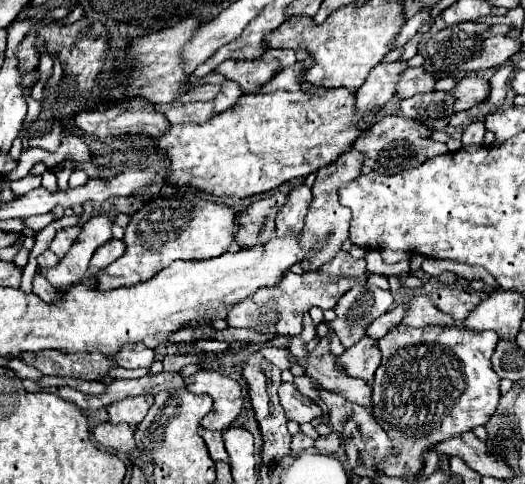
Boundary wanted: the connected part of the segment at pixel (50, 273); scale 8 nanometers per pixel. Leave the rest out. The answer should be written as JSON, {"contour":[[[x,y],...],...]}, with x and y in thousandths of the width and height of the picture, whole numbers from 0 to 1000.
{"contour":[[[204,444],[173,448],[158,465],[158,481],[150,486],[150,494],[131,514],[131,527],[124,527],[124,535],[116,535],[116,543],[109,552],[78,556],[78,564],[105,593],[128,593],[128,589],[150,585],[166,560],[166,548],[170,548],[170,535],[177,531],[177,523],[215,490],[211,469],[215,469],[215,461]]]}

